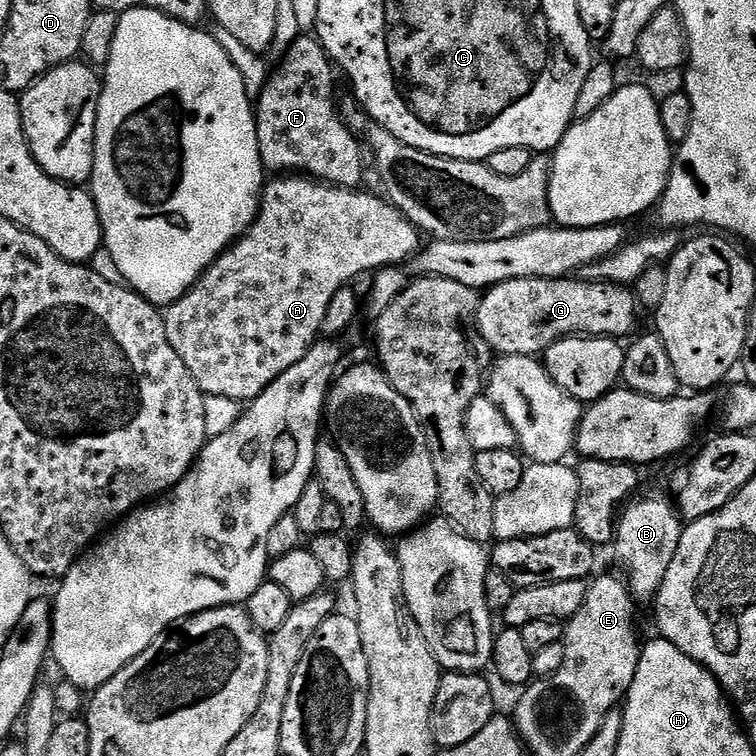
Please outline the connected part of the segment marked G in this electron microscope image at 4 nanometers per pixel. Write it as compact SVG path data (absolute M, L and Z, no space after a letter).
M518 278L495 284L480 296L476 315L476 325L493 353L506 356L539 357L555 340L566 336L610 336L613 338L631 337L637 331L636 323L642 317L642 309L636 303L636 293L631 287L622 284L597 282L591 278L565 278L555 282L545 282L542 278Z

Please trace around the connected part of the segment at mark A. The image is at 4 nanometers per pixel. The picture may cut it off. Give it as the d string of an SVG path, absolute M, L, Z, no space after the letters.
M280 174L269 179L260 197L256 221L249 226L248 231L204 271L204 275L186 295L167 305L163 313L166 338L170 338L170 346L174 346L178 358L182 358L186 370L190 370L194 382L205 396L234 398L241 402L257 400L279 376L286 374L286 370L294 366L294 362L302 362L302 358L312 349L313 344L321 339L322 318L326 318L326 310L330 310L330 298L334 298L338 290L351 285L352 279L362 275L363 272L372 274L381 268L403 265L411 261L420 251L422 236L416 225L407 216L403 216L396 209L396 205L385 199L383 195L371 196L370 193L364 191L354 188L337 188L334 184L313 180L303 174Z

